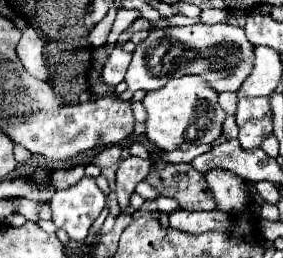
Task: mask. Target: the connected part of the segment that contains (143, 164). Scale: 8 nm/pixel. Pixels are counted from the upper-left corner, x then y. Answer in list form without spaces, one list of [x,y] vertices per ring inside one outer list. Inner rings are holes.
[[[134,155],[120,161],[118,173],[116,173],[116,197],[118,197],[122,213],[126,211],[130,203],[130,195],[134,193],[134,187],[148,175],[150,165],[152,165],[150,159],[142,159]]]

